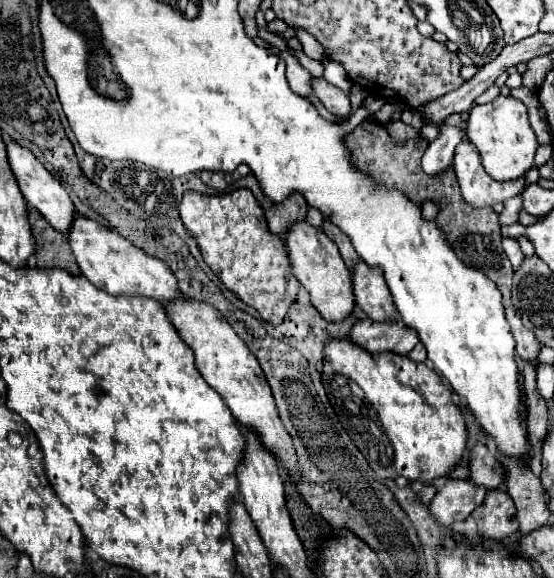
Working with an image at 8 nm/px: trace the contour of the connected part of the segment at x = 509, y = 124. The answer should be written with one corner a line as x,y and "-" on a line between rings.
499,95
487,105
473,105
469,111
465,133
467,139
475,145
485,171
495,181
517,179
533,167
537,139
535,139
535,131
529,125
527,109
519,99
511,95

